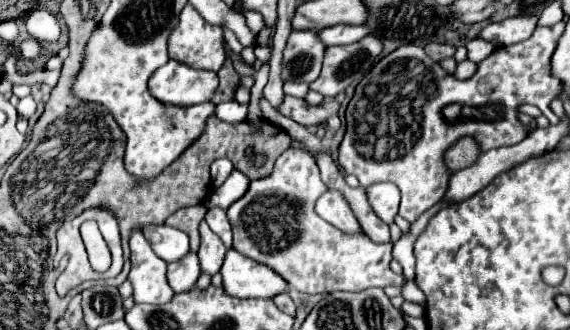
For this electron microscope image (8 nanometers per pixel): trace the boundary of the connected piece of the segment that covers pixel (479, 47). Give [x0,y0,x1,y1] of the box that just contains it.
[465,38,495,62]

